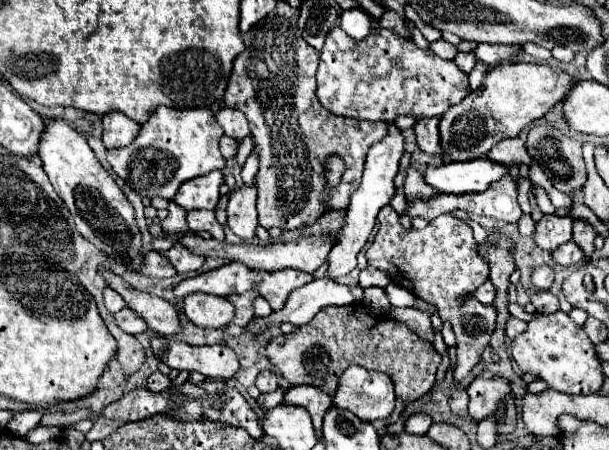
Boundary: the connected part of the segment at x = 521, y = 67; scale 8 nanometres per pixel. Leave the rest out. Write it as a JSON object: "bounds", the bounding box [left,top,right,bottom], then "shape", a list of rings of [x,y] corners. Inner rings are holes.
{"bounds":[439,63,573,161],"shape":[[[501,63],[483,79],[481,87],[461,103],[449,107],[439,121],[443,161],[469,161],[485,157],[501,139],[517,137],[533,119],[543,117],[557,101],[565,99],[573,79],[561,69],[537,63]]]}

